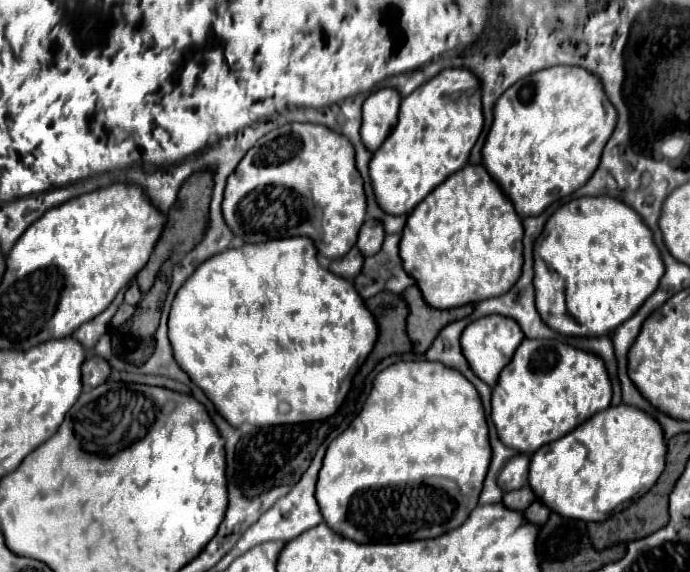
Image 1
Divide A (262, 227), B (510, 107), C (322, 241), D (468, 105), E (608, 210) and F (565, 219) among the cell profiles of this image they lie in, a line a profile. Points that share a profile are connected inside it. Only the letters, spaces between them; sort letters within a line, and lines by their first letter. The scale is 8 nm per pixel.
A C
B
D
E F

